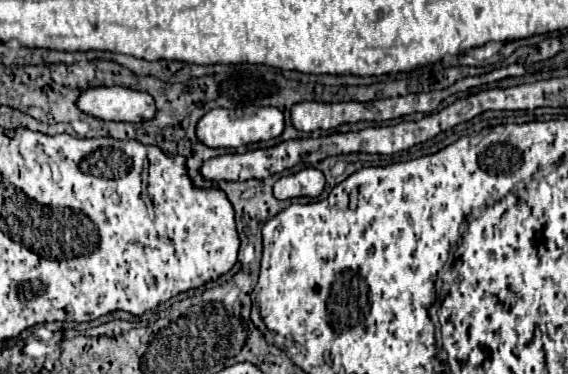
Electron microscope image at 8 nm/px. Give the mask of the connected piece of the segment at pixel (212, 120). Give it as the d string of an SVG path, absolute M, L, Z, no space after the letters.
M252 106L252 108L214 108L206 112L196 124L196 136L202 144L210 148L238 148L252 142L266 142L278 138L284 130L284 114L272 106Z

